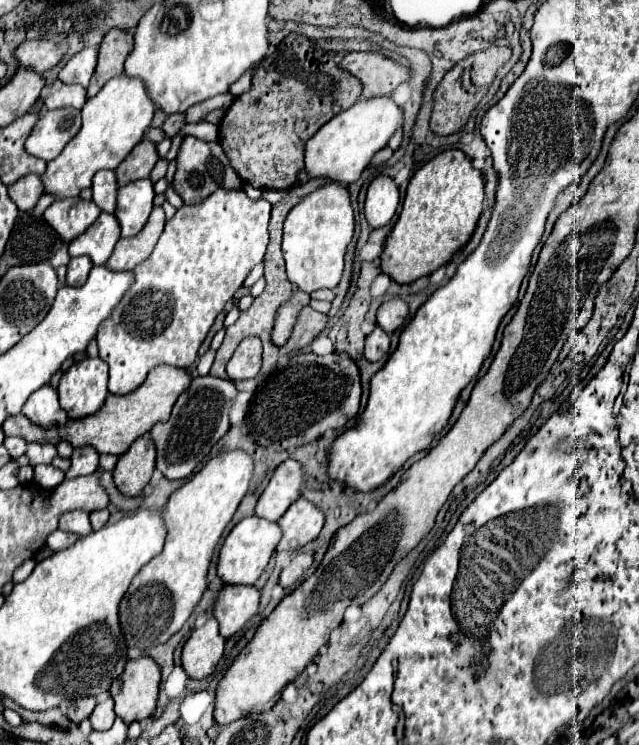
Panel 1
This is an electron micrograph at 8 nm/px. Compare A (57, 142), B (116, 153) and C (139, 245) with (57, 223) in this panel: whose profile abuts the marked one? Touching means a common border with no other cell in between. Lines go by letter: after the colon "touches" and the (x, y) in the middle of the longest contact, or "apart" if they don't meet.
A: apart
B: touches (67, 196)
C: apart

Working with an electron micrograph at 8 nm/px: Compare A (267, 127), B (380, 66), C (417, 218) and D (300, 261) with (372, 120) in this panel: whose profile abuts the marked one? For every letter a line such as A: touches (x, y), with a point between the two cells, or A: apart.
A: touches (322, 126)
B: touches (375, 96)
C: apart
D: touches (338, 182)

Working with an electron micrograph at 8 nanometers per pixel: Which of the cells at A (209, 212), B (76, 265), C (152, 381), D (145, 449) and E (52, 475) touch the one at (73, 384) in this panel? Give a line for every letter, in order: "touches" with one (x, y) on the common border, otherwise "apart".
A: touches (108, 372)
B: apart
C: touches (92, 414)
D: apart
E: apart

